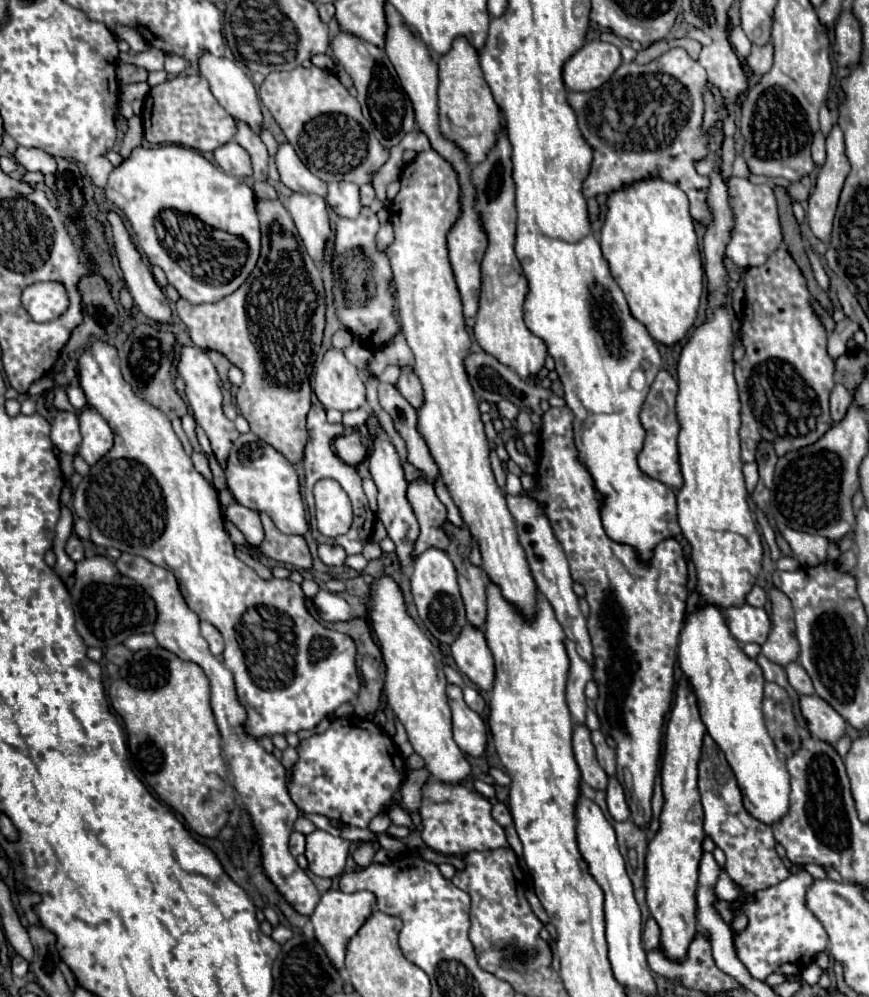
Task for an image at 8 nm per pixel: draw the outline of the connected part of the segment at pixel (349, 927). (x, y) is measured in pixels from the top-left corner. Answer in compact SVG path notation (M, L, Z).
M326 891L316 905L314 913L310 915L310 921L314 925L316 941L324 947L332 967L338 971L344 969L344 957L346 957L346 945L356 935L356 931L362 927L362 923L370 917L374 911L374 895L370 891L358 891L358 893L342 893L342 891Z

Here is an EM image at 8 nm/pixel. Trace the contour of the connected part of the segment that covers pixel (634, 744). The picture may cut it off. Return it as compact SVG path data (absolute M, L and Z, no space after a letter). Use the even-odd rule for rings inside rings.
M548 409L542 417L540 431L540 463L538 463L538 495L532 495L540 505L544 505L544 513L554 529L558 543L568 555L570 573L576 583L586 589L586 601L590 605L588 631L594 645L594 681L598 685L600 697L596 701L596 713L600 717L602 733L614 737L616 741L616 759L618 759L618 779L626 795L626 803L630 809L630 819L646 829L652 819L652 795L654 781L658 771L658 755L660 755L660 739L664 717L672 703L672 687L674 687L674 663L678 649L678 635L684 623L686 611L686 559L682 547L676 539L666 539L654 549L654 557L650 567L644 567L636 551L628 545L614 543L606 537L602 521L600 521L600 503L602 497L594 489L592 477L578 461L578 451L574 447L572 437L572 421L574 415L570 409Z

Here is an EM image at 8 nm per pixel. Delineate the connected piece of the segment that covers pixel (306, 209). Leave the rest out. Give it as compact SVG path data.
M292 193L286 201L286 209L290 211L296 223L310 257L322 259L324 247L330 235L330 221L328 221L324 197Z

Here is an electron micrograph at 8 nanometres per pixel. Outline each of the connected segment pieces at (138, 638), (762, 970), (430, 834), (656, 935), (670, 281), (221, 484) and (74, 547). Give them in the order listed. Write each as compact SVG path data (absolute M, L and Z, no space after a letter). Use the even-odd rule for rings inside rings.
M132 635L124 641L124 645L132 651L140 651L140 649L154 649L158 643L156 643L154 635Z
M800 871L774 887L754 893L754 903L742 903L742 911L748 915L750 923L742 933L734 935L734 945L740 961L754 979L764 981L770 973L798 975L804 965L810 965L816 955L826 949L828 935L806 905L806 891L812 883L812 875Z
M428 779L422 785L422 841L434 851L446 855L466 855L470 851L488 851L498 847L508 847L504 829L492 819L492 805L486 797L464 785L448 785Z
M652 917L644 925L642 943L644 943L644 949L646 951L652 951L652 949L658 949L660 947L660 929L658 929L658 925L656 925L656 921Z
M646 179L634 183L628 189L616 191L608 197L608 213L600 231L602 257L610 265L610 273L624 291L630 313L638 319L654 341L672 347L694 327L700 309L700 297L704 293L702 259L692 217L688 213L688 197L680 187L662 179Z
M208 457L208 463L210 463L210 469L212 469L212 483L218 491L224 491L226 489L226 475L222 471L222 467L218 465L218 461L214 457Z
M72 533L72 537L66 543L66 553L70 555L72 561L82 561L84 559L84 547L80 537L76 537L76 533Z

